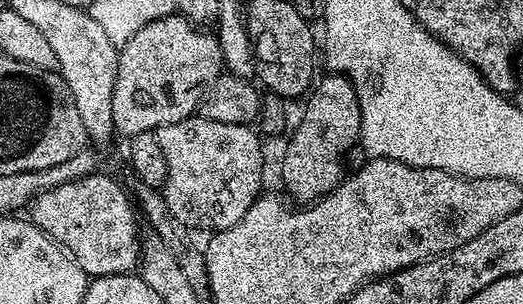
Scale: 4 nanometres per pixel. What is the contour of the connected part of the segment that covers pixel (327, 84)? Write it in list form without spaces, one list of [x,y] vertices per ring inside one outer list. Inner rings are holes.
[[[326,73],[321,79],[322,76],[313,84],[305,100],[302,120],[294,132],[289,132],[290,140],[282,155],[285,194],[302,205],[309,205],[337,189],[344,178],[344,157],[349,156],[359,142],[360,101],[356,97],[356,89],[345,75]]]

